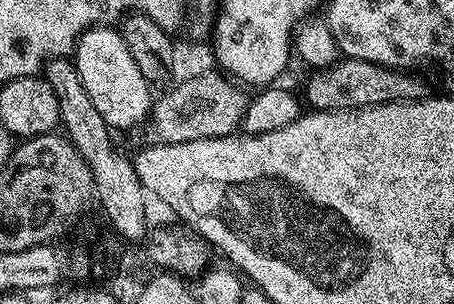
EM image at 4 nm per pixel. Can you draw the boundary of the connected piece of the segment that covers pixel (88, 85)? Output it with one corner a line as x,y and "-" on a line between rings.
117,27
87,28
78,39
72,59
84,90
88,90
88,98
92,98
96,110
100,110
100,118
104,118
111,129
138,128
146,120
151,111
152,88
144,74
140,74
140,66
132,62
132,54
128,54
128,46

